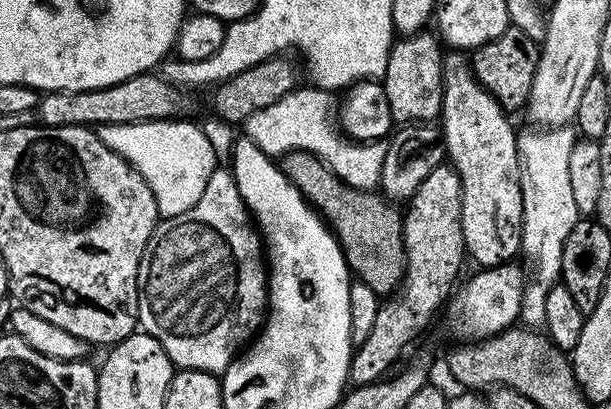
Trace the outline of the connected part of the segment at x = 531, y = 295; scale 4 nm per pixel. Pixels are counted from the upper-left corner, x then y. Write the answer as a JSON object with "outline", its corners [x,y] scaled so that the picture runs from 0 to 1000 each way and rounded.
{"outline":[[[939,311],[889,313],[848,335],[849,423],[856,457],[856,594],[854,623],[863,623],[869,665],[861,677],[853,729],[849,782],[864,802],[889,802],[892,736],[899,709],[918,685],[918,611],[931,562],[951,535],[931,447],[931,377],[944,340]]]}

